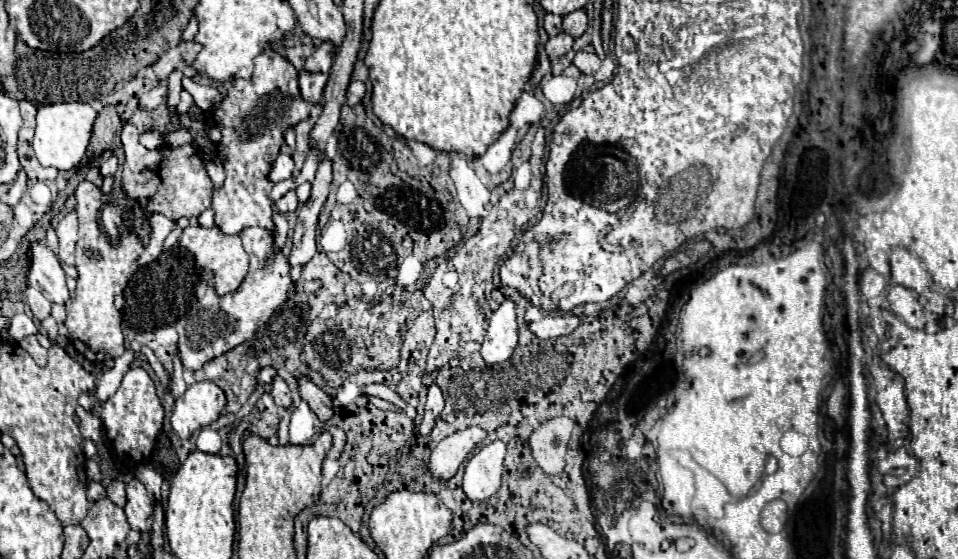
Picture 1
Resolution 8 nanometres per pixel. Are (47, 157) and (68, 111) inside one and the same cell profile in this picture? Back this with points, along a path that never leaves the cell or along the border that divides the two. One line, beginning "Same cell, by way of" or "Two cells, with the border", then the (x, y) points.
Same cell, by way of (57, 133)

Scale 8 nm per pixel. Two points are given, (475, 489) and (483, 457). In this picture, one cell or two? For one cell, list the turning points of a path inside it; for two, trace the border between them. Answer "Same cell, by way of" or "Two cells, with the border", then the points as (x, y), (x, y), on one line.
Same cell, by way of (475, 473)

